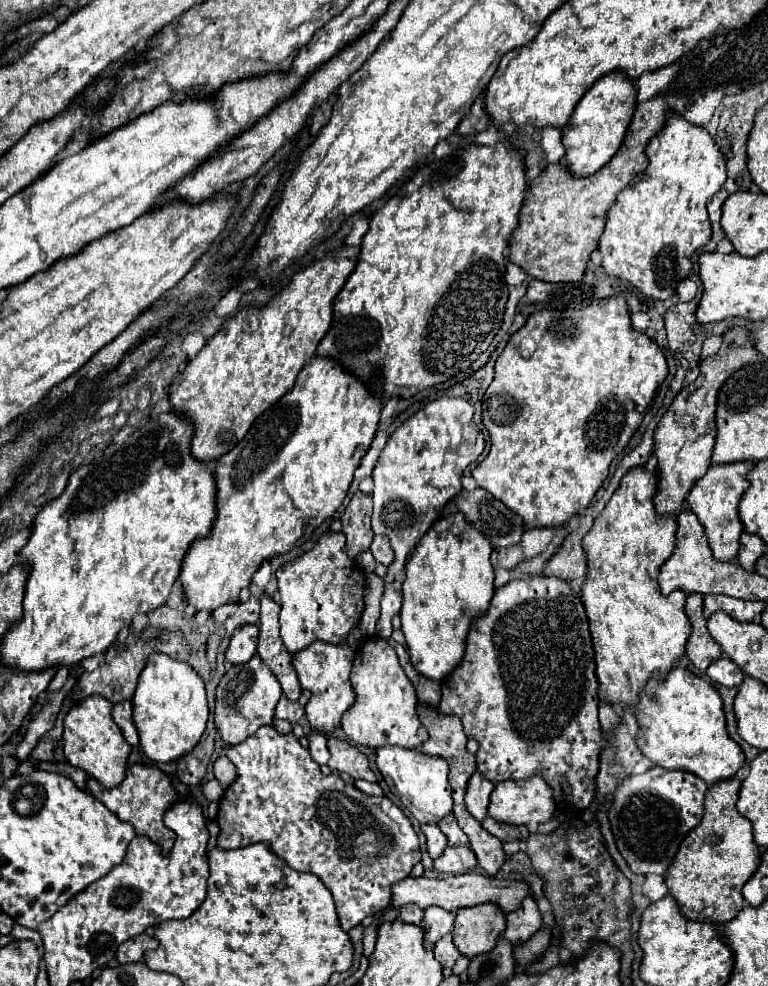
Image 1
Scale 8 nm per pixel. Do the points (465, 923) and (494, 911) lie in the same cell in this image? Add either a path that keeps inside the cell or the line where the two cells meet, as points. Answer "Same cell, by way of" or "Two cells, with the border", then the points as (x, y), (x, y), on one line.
Same cell, by way of (479, 918)

